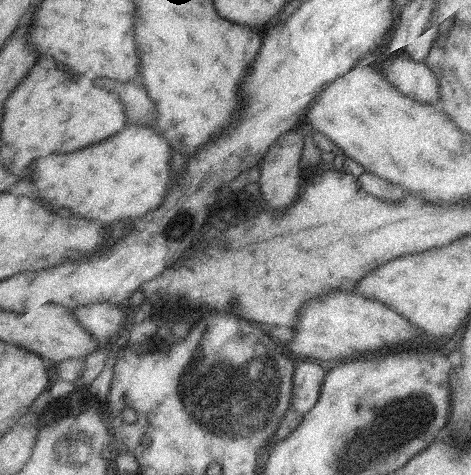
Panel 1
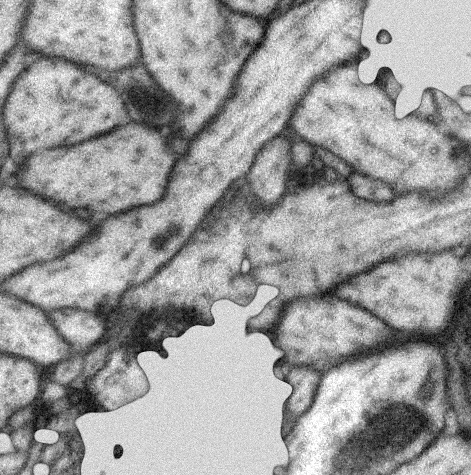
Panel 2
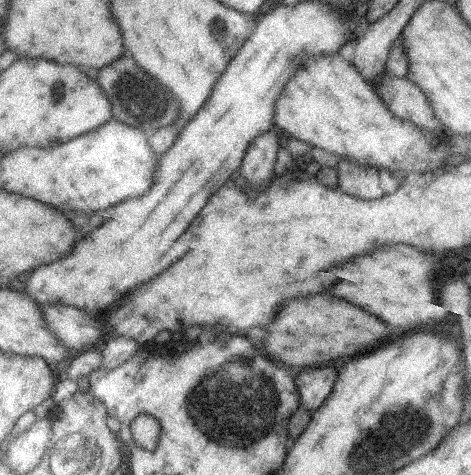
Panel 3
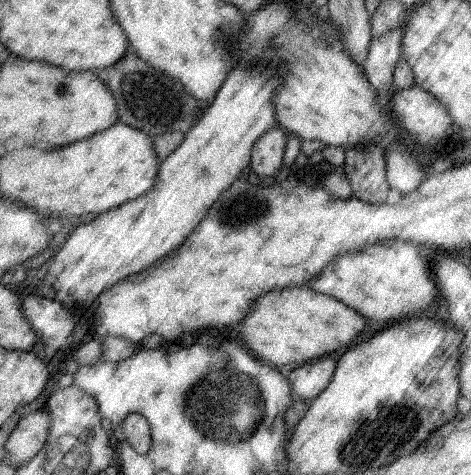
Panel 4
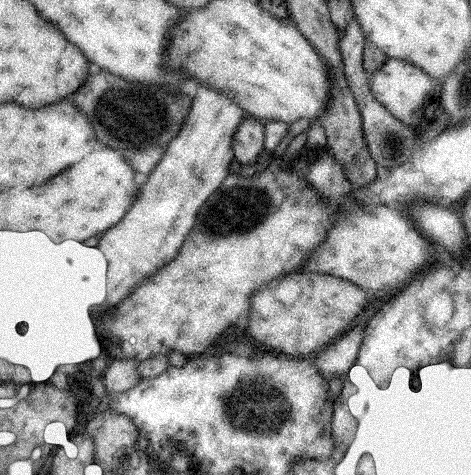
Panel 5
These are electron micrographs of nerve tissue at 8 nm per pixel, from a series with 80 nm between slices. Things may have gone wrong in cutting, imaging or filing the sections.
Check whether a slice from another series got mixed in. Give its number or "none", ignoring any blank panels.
none

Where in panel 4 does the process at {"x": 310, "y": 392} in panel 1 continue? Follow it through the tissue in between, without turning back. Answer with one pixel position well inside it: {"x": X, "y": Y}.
{"x": 306, "y": 381}

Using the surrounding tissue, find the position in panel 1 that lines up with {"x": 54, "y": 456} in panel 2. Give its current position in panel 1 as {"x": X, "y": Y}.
{"x": 64, "y": 449}

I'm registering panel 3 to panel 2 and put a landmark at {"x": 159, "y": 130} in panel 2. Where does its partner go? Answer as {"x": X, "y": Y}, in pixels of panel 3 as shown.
{"x": 150, "y": 128}

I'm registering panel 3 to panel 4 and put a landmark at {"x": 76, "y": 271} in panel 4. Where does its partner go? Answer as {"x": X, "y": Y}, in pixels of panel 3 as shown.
{"x": 85, "y": 273}

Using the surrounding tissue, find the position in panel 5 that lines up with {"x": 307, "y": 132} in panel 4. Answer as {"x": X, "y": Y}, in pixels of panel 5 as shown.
{"x": 286, "y": 121}

